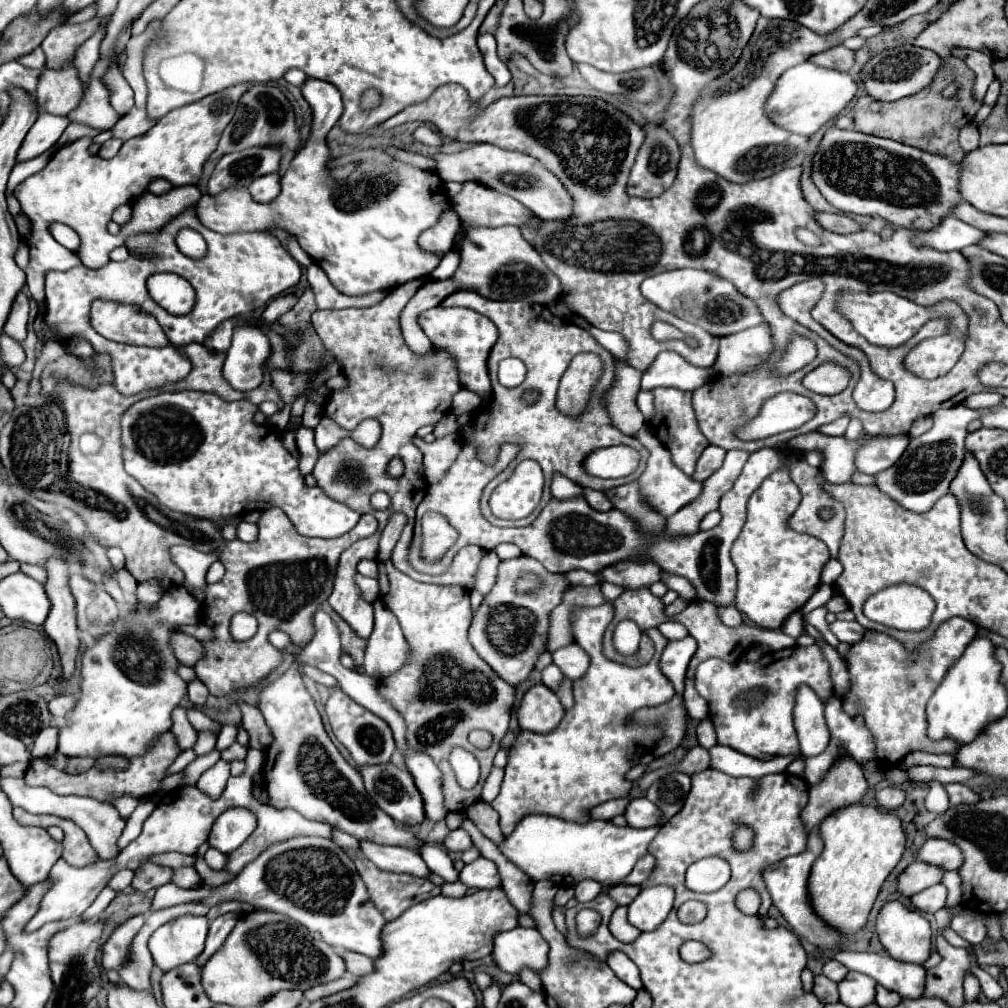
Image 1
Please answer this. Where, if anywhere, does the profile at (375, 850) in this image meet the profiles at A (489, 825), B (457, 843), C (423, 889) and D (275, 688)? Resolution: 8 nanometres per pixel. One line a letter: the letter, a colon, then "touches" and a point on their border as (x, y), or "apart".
A: apart
B: apart
C: touches (386, 869)
D: touches (389, 844)

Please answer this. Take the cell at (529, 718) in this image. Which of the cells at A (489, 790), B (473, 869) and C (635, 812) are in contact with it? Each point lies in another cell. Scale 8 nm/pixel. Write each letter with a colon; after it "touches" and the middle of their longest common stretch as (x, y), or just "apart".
A: apart
B: apart
C: apart

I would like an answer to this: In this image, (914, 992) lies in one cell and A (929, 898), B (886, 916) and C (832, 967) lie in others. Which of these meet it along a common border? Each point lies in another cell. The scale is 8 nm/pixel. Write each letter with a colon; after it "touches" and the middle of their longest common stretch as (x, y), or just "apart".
A: apart
B: touches (902, 961)
C: touches (841, 963)

